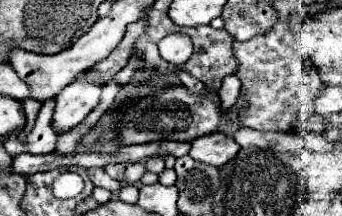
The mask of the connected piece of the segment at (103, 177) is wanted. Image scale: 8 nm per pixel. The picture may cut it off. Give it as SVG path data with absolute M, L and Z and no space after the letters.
M90 168L87 170L87 173L95 187L103 187L103 189L107 189L111 193L117 193L121 189L121 183L115 181L115 179L111 179L103 168Z

